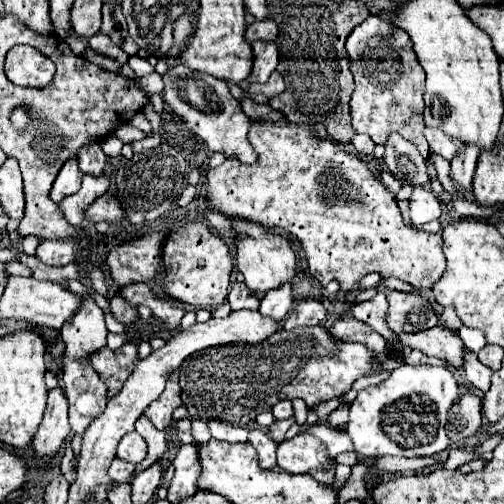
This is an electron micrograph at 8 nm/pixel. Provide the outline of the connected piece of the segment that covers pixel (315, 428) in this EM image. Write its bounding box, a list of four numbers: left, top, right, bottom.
[303,425,353,457]

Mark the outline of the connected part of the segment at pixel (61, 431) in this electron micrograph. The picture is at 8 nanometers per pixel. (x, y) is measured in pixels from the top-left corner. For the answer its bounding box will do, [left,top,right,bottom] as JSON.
[33,385,71,459]

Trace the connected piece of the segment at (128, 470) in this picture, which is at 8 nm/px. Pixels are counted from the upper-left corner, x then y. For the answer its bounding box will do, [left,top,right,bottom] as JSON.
[109,457,135,483]

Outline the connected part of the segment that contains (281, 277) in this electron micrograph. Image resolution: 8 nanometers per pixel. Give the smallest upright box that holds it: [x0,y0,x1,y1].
[233,219,297,295]

